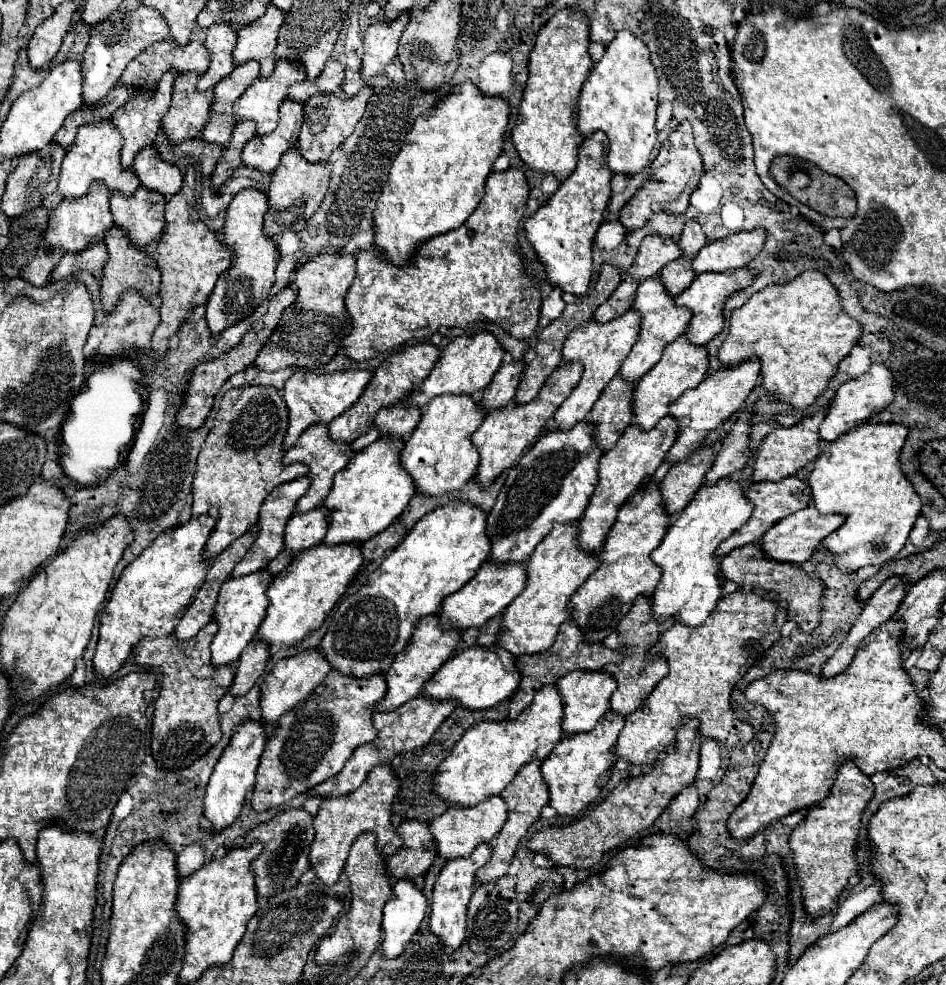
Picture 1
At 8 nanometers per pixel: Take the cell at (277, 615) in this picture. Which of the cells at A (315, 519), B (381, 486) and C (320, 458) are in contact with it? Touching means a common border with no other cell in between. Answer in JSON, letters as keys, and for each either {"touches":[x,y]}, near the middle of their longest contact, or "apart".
{"A":{"touches":[306,548]},"B":{"touches":[342,543]},"C":"apart"}

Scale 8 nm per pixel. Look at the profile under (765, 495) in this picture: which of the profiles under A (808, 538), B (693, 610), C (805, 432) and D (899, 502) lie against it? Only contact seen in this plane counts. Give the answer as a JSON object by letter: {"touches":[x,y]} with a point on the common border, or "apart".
{"A":{"touches":[781,519]},"B":{"touches":[740,526]},"C":{"touches":[774,481]},"D":{"touches":[811,491]}}

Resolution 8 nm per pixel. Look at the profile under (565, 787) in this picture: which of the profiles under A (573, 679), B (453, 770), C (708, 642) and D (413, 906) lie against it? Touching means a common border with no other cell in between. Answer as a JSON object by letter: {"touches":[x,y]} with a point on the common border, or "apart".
{"A":{"touches":[589,729]},"B":{"touches":[552,748]},"C":{"touches":[617,738]},"D":"apart"}

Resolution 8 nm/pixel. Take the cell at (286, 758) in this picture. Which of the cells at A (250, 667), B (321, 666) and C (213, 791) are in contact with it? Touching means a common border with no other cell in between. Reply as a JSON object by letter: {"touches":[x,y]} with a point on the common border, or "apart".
{"A":"apart","B":{"touches":[288,711]},"C":{"touches":[257,767]}}

